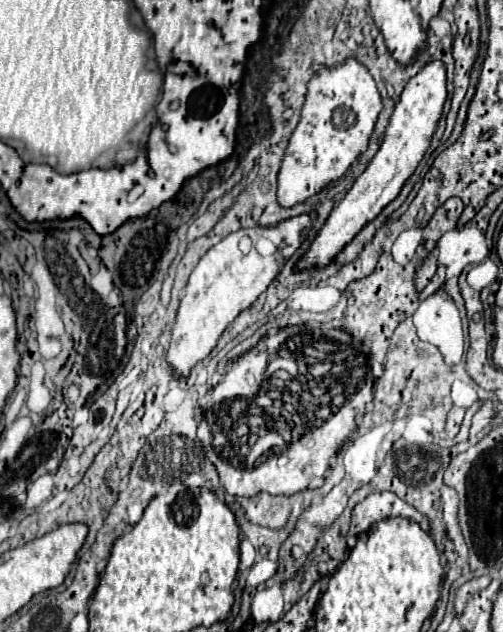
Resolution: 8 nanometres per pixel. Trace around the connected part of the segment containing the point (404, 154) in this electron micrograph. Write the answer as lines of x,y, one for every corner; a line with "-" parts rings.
441,61
427,63
423,71
419,71
405,87
401,93
399,103
395,105
395,111
391,115
391,123
385,131
385,139
373,157
373,161
367,165
365,173
355,181
351,191
333,207
327,223
321,227
317,237
313,239
309,251
305,257
297,263
297,269
309,269
309,267
319,267
319,265
329,265
335,255
361,231
361,227
369,221
373,221
387,203
391,203
405,181
413,175
415,167
423,159
431,135
435,131
435,125
443,113
443,103
447,99
447,89
445,89
445,67

